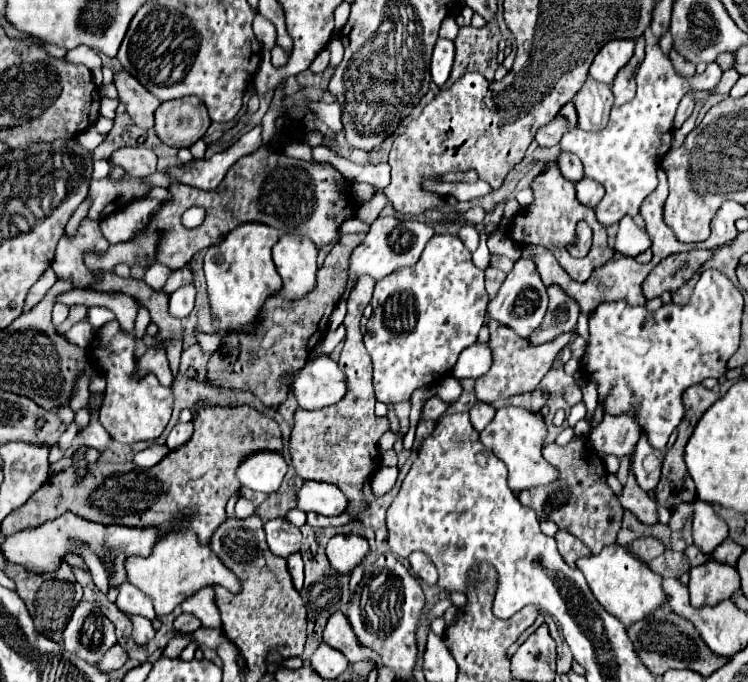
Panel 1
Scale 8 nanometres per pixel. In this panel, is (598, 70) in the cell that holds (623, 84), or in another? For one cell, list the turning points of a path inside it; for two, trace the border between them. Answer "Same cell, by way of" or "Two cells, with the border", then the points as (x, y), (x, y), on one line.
Two cells, with the border (612, 85), (616, 74), (619, 74), (619, 71), (632, 58), (635, 50), (635, 41)

